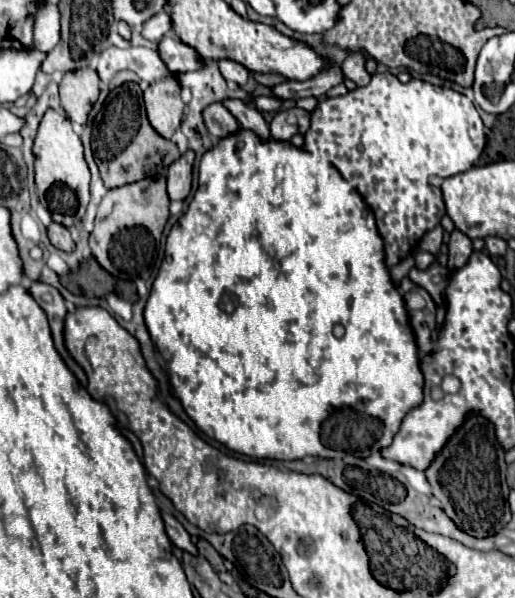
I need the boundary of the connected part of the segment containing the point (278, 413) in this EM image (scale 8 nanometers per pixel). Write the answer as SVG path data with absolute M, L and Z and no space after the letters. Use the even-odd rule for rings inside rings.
M239 130L237 134L231 134L231 138L223 138L217 146L213 146L203 158L201 158L201 166L199 166L199 188L187 208L187 212L179 218L179 222L171 228L169 236L167 236L167 246L165 246L165 260L161 264L161 270L151 286L151 294L147 298L145 310L143 310L143 318L149 330L149 336L153 336L153 344L159 350L159 354L165 360L167 366L167 376L169 376L169 384L173 386L173 394L181 400L187 416L197 424L199 430L203 430L209 438L221 442L223 446L227 446L233 452L251 456L251 458L273 458L273 460L297 460L303 458L307 454L313 456L321 456L321 458L339 458L339 460L359 460L365 458L361 454L369 454L373 450L381 450L383 446L389 446L393 442L393 436L399 430L399 420L403 420L403 414L407 414L407 410L411 410L411 406L419 406L419 402L423 400L423 374L419 370L419 356L417 356L417 346L413 342L413 330L409 328L409 318L405 312L405 302L399 296L399 292L395 290L387 268L383 266L383 240L379 238L379 232L375 230L375 220L371 214L371 230L369 230L369 208L367 204L359 198L359 194L355 194L355 190L351 190L341 174L335 170L335 166L331 166L329 162L323 162L319 158L315 158L313 154L291 146L289 142L259 142L259 138L255 138L255 134L247 134L247 130ZM341 324L345 328L345 336L343 338L335 338L333 336L333 326Z

